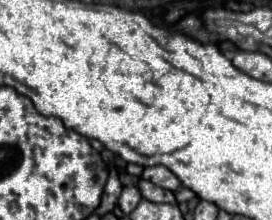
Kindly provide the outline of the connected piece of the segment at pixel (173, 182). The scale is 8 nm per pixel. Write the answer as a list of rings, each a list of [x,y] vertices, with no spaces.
[[[154,165],[154,167],[146,167],[144,173],[142,173],[142,179],[146,181],[152,181],[154,185],[162,187],[162,189],[168,189],[168,191],[176,191],[180,187],[180,179],[166,167],[162,165]]]

